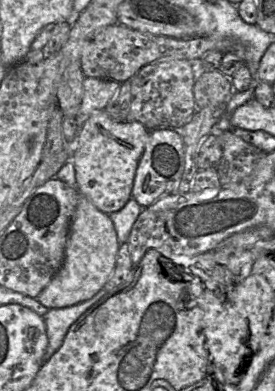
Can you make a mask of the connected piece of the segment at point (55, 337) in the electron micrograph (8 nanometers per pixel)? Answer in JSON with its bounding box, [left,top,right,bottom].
[43,288,105,362]

